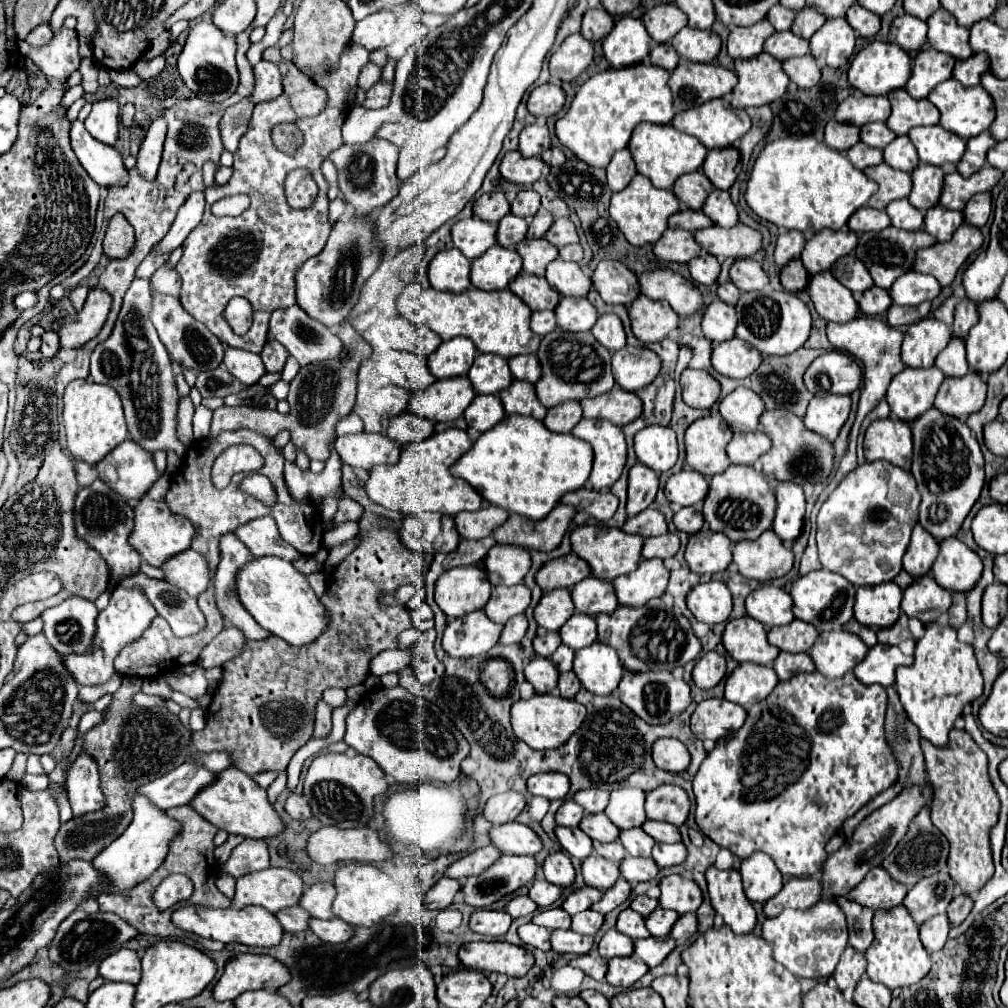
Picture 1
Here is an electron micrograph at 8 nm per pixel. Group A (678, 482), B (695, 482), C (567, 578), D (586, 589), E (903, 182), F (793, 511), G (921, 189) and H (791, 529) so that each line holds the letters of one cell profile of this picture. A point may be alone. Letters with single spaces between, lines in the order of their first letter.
A B
C
D
E
F H
G

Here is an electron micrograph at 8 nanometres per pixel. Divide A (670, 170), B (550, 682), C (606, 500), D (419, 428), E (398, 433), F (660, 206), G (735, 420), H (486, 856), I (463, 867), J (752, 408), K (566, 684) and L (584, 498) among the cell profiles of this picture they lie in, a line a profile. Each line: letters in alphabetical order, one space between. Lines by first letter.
A
B
C L
D E
F
G J
H I
K

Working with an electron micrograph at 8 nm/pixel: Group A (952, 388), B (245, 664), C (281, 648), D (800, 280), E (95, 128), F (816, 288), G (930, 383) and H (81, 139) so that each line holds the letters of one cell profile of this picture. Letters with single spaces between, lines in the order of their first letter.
A
B C
D
E
F
G
H

